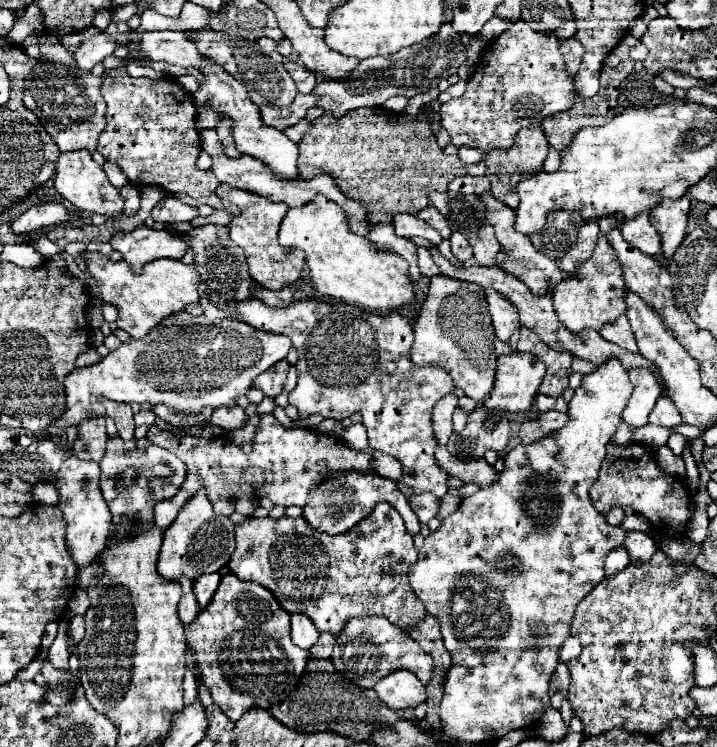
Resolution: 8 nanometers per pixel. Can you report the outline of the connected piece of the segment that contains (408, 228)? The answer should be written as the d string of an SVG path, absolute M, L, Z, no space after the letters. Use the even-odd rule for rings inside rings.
M398 214L392 224L396 228L396 234L402 236L402 238L416 238L416 236L420 236L420 238L430 240L432 244L440 244L442 242L442 236L434 228L424 224L420 218L416 218L416 216Z

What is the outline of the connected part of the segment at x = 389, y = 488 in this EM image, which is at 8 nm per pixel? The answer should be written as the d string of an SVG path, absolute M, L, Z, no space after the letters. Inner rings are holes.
M352 472L328 474L328 478L324 482L320 482L320 486L316 486L316 490L312 490L312 494L308 494L308 502L304 504L302 516L314 530L336 536L336 534L348 532L352 526L356 526L356 522L360 522L368 514L372 514L372 510L376 508L378 502L392 504L404 518L404 524L412 536L416 536L420 532L420 522L418 522L416 514L412 512L410 504L406 502L404 494L398 490L396 482L382 478L376 472L372 472L372 474L352 474Z

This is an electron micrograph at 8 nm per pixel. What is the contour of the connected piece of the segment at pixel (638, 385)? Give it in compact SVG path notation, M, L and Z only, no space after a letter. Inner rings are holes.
M632 368L630 370L630 382L634 386L628 406L622 412L622 420L628 426L640 428L648 424L648 414L652 412L656 400L662 394L662 388L658 384L656 372L646 368Z

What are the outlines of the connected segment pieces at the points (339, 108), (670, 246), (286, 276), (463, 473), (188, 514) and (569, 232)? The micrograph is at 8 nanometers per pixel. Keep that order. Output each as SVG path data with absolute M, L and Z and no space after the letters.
M444 24L436 36L432 36L424 42L418 42L416 46L400 50L400 52L392 54L392 58L362 60L352 70L352 74L348 74L344 80L324 80L324 82L316 84L312 94L316 94L320 98L320 102L316 106L330 112L336 118L342 118L346 112L356 110L356 108L382 106L392 96L412 98L418 92L426 92L426 90L438 86L448 76L456 74L460 64L466 60L464 50L466 50L466 46L462 44L462 40L452 40L452 26Z
M684 196L678 200L664 198L664 202L660 202L660 206L654 206L650 212L650 222L662 236L662 254L668 260L672 258L672 254L686 236L688 210L690 198Z
M218 186L216 194L218 198L236 204L242 210L242 214L236 216L230 224L230 238L246 252L250 276L266 290L282 290L294 284L296 280L300 280L300 274L304 270L304 252L286 250L278 244L278 226L288 206L282 202L272 202L268 198L262 198L258 194L250 194L246 190L232 188L232 186Z
M446 446L436 448L436 462L448 476L454 476L454 478L462 480L464 484L478 484L480 488L488 488L498 478L498 472L486 460L480 458L480 460L464 462L464 460L452 456L446 450Z
M200 488L180 510L178 518L168 530L164 530L164 542L158 556L158 574L166 580L178 580L180 576L198 578L206 572L218 572L228 564L234 552L234 522L228 516L216 516L206 490Z
M558 210L548 220L544 230L530 234L530 242L536 250L548 254L552 260L560 260L576 242L576 234L584 224L580 214Z

